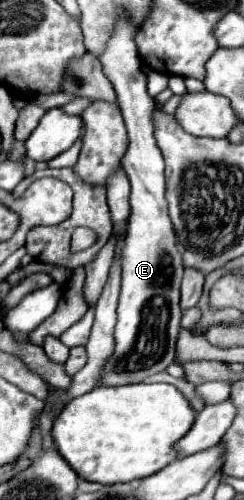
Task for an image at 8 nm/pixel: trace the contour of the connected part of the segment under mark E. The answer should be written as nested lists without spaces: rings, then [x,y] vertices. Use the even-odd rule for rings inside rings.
[[[121,20],[105,52],[99,56],[103,70],[117,92],[117,102],[119,102],[119,108],[121,108],[121,114],[123,114],[123,120],[129,132],[129,148],[127,148],[127,154],[121,166],[131,182],[131,218],[127,224],[127,238],[123,246],[123,284],[121,284],[119,306],[117,306],[119,318],[115,324],[115,348],[111,352],[111,358],[107,358],[107,362],[103,364],[99,386],[123,386],[123,384],[133,384],[133,382],[143,382],[145,378],[157,372],[163,372],[175,358],[175,344],[177,344],[177,336],[181,330],[179,286],[183,278],[183,264],[181,264],[181,254],[177,250],[177,236],[167,214],[163,156],[153,138],[151,114],[153,114],[155,102],[147,92],[147,76],[141,72],[141,60],[139,60],[133,38],[135,38],[133,26],[127,20]]]

